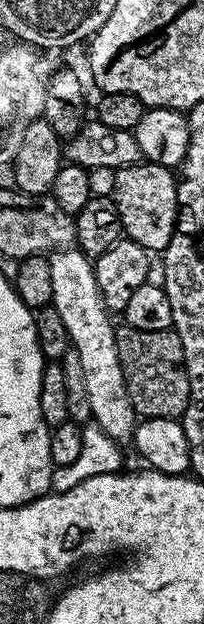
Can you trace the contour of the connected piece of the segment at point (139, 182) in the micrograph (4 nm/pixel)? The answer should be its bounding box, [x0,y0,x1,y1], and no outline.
[112,162,178,254]

